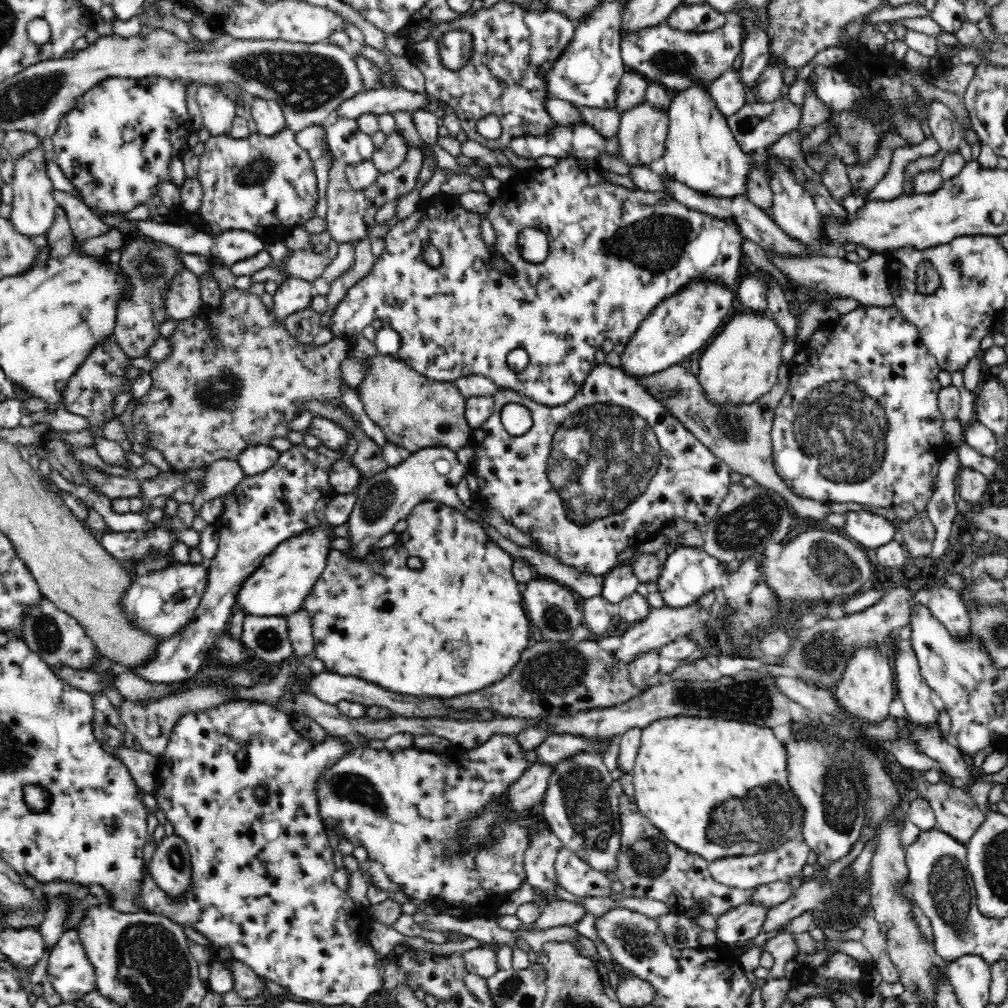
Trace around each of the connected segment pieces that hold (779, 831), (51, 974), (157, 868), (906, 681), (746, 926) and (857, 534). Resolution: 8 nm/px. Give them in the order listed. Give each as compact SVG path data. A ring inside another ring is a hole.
M720 717L659 718L641 731L640 750L633 770L635 792L632 798L640 812L668 841L702 857L708 864L726 857L769 853L780 849L785 842L803 840L805 807L798 800L792 800L792 796L784 796L786 800L780 798L782 794L778 792L789 782L788 758L785 743L774 736L770 727L760 728ZM734 788L738 788L740 798L734 798Z
M72 930L62 933L59 941L50 951L47 965L46 979L50 980L64 1003L71 1003L83 999L83 995L91 993L94 988L94 969L86 958L86 951L79 939L79 934Z
M182 835L164 836L157 844L152 856L149 871L155 883L169 896L179 896L190 886L193 851Z
M911 649L897 650L895 654L895 679L899 698L914 725L931 729L938 725L938 710L932 702L933 690L920 675L920 666Z
M745 903L718 915L715 932L720 943L710 949L727 950L729 944L755 938L760 933L766 912L768 908L762 905Z
M862 509L858 512L849 511L845 517L846 535L866 550L876 550L900 538L896 524L884 516Z

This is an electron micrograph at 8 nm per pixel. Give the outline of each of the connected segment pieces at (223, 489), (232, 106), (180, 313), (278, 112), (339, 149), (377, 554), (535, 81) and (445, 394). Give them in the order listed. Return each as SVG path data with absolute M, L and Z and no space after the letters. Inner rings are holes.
M220 459L206 467L204 477L205 489L198 491L193 498L192 506L196 517L200 517L202 504L214 498L223 498L245 476L236 460Z
M200 85L195 99L202 110L202 125L211 136L228 135L236 118L236 102L210 85Z
M187 268L171 280L165 296L169 320L180 322L198 315L205 304L200 295L198 282L199 277Z
M250 97L251 115L259 133L270 136L287 127L284 111L278 102Z
M338 118L329 121L325 131L331 153L345 166L358 166L359 162L371 161L377 150L371 136L358 129L356 120Z
M424 501L416 504L411 514L407 516L408 528L398 534L397 542L393 546L386 546L382 550L374 549L365 562L346 561L343 554L332 549L327 557L327 565L313 590L305 598L303 608L310 613L313 626L313 637L316 642L316 658L325 665L328 673L336 673L347 677L356 677L378 684L386 690L398 692L398 694L416 694L416 696L458 696L468 694L474 690L480 690L484 686L490 686L492 682L502 680L510 674L510 670L519 662L522 652L527 650L526 646L530 638L530 622L522 602L520 584L512 573L515 558L508 555L506 550L497 546L484 531L482 526L468 519L466 514L460 513L454 507L446 506L443 502ZM418 557L422 561L422 568L410 569L406 565L407 559Z
M500 1L490 8L482 8L470 16L438 23L432 30L430 40L409 45L405 57L422 71L428 95L436 101L443 101L448 109L456 114L468 139L476 140L482 146L492 150L503 150L509 146L513 138L524 134L546 134L555 125L543 107L544 98L549 97L546 91L545 73L556 60L559 60L559 57L570 45L574 30L575 21L563 13L550 10L544 12L526 11L518 5ZM453 32L467 34L472 39L472 44L468 62L462 69L451 72L446 68L446 64L442 63L441 50L446 34ZM484 116L496 116L502 122L502 136L498 140L482 140L482 136L476 132L476 124Z
M376 355L367 359L369 371L356 388L365 413L382 428L392 444L410 453L444 447L455 453L468 445L471 428L465 417L464 398L452 381L438 382L407 365L398 357Z

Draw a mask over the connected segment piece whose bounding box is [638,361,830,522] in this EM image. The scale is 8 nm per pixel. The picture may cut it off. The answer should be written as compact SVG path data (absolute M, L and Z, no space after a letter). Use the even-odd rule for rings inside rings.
M784 361L778 366L778 380L768 394L758 398L752 405L710 405L702 394L702 386L690 370L681 365L671 366L665 372L656 376L638 380L656 398L670 409L670 412L683 424L694 436L707 446L720 460L723 460L734 472L744 476L750 476L756 484L782 496L792 514L798 514L804 521L825 520L830 514L830 502L818 500L796 494L784 479L776 472L773 466L773 446L771 428L775 418L775 408L781 403L789 386L789 376L792 365Z

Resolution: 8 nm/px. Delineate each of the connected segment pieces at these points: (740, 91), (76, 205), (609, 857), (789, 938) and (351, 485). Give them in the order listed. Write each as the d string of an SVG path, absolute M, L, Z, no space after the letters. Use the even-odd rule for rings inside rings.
M733 68L724 72L721 78L704 85L718 111L724 117L735 114L745 106L745 91L739 74Z
M54 189L52 195L58 203L63 204L66 211L72 236L77 242L96 238L106 234L110 226L83 201L80 196L73 196L65 191Z
M598 751L581 752L570 758L561 760L551 776L544 801L545 817L558 840L570 852L598 872L616 872L618 870L618 852L621 850L621 820L619 796L612 787L614 779L610 770L602 761L602 753Z
M790 933L776 934L761 946L760 952L770 952L775 958L770 975L766 980L784 978L787 961L792 960L800 952L795 937Z
M348 430L346 432L349 434L346 456L332 465L329 474L330 484L337 495L354 493L355 488L360 484L360 479L362 482L366 478L359 468L351 464L350 460L357 448L357 442Z

